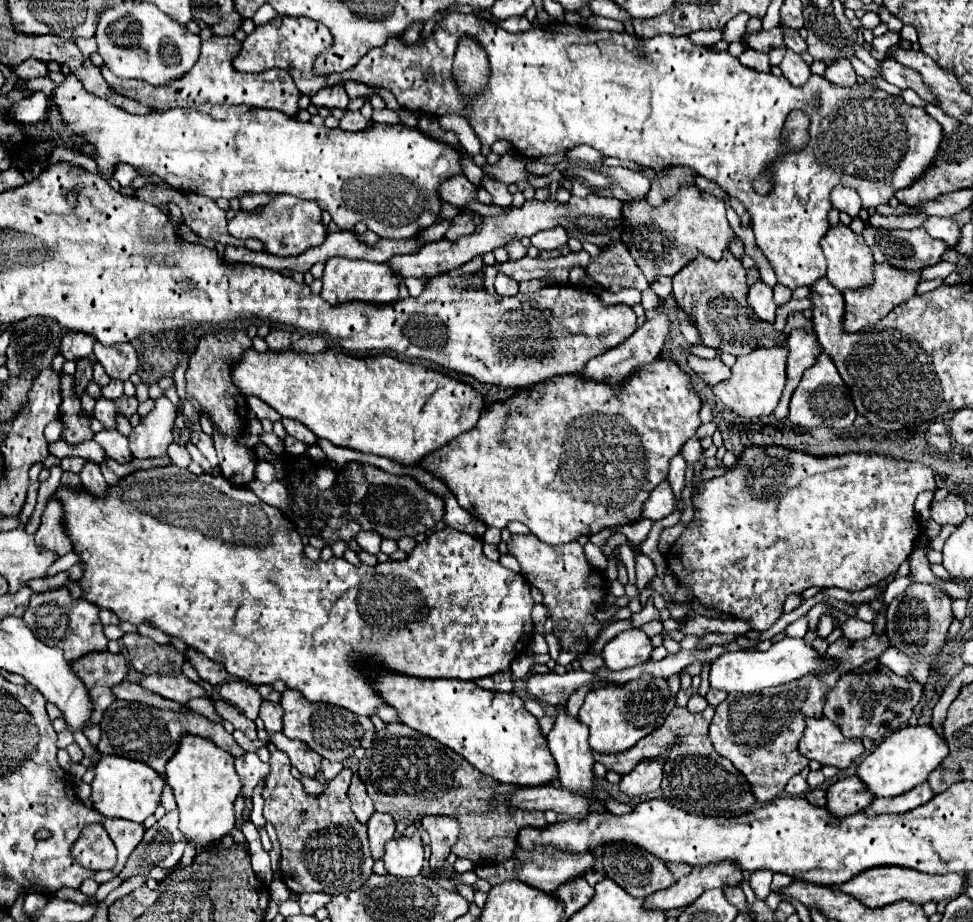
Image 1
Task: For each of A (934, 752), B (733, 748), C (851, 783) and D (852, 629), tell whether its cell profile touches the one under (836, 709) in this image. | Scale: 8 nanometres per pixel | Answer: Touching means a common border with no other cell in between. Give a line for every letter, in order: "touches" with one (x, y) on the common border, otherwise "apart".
A: touches (891, 732)
B: touches (840, 677)
C: apart
D: apart

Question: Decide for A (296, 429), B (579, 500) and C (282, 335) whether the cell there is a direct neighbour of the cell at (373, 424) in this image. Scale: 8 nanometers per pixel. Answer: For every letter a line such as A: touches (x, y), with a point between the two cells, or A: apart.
A: touches (303, 425)
B: touches (457, 436)
C: touches (278, 351)

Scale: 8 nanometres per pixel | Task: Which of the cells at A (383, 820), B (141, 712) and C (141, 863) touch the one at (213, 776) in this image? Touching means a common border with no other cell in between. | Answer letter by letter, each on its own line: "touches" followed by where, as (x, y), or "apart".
A: apart
B: touches (197, 735)
C: touches (186, 837)

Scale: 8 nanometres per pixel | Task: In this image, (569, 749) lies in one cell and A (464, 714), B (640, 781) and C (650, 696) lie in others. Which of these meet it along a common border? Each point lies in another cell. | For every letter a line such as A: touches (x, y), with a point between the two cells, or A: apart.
A: touches (553, 756)
B: apart
C: touches (588, 733)

